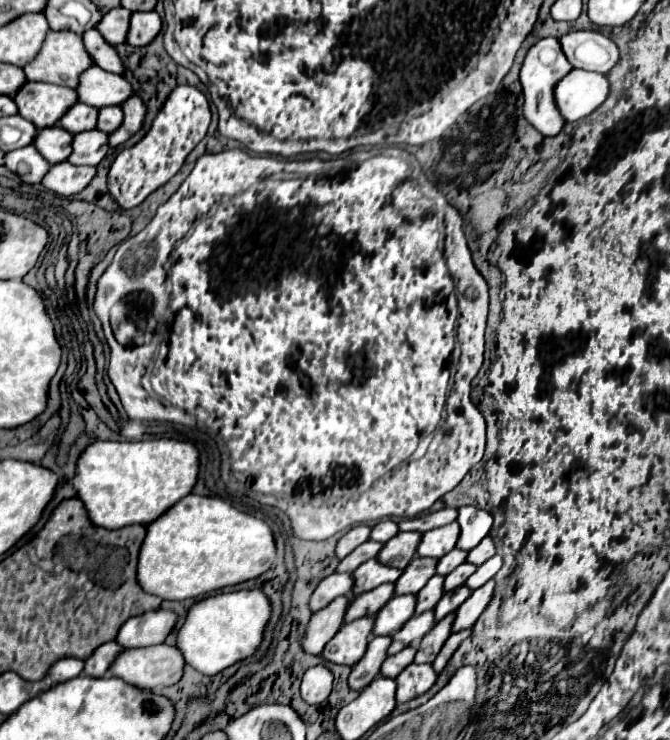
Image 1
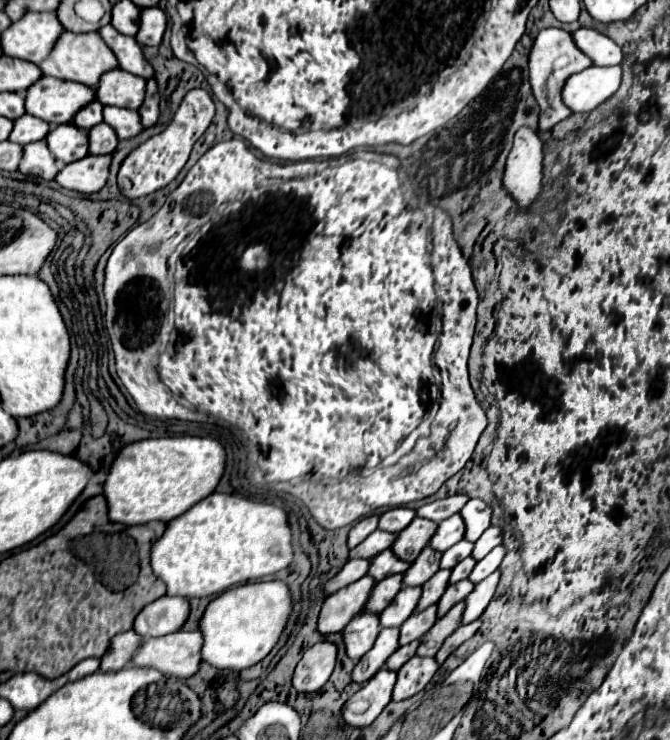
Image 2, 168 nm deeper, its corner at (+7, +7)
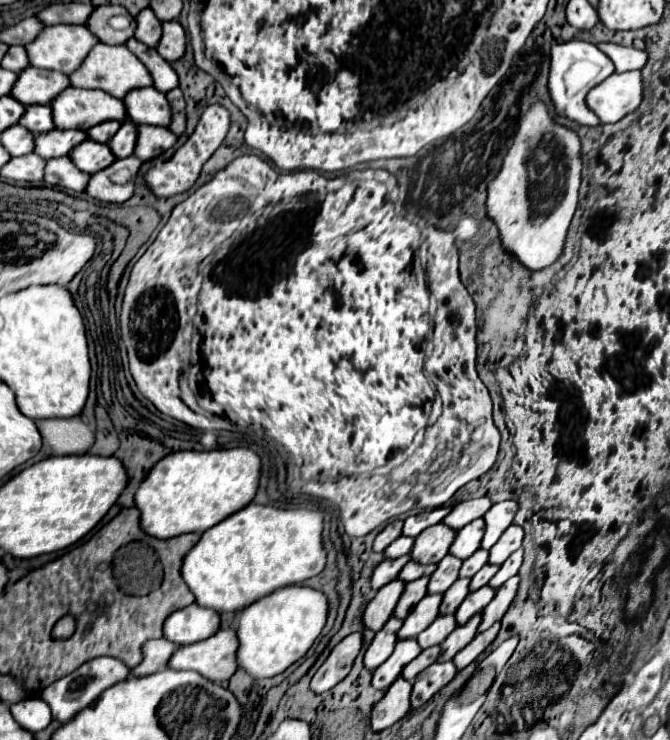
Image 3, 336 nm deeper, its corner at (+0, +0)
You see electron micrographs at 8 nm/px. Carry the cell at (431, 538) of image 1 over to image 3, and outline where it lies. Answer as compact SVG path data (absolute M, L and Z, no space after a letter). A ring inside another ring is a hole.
M477 518L473 522L469 522L467 526L463 526L459 532L457 532L457 538L451 546L451 554L461 558L461 560L467 560L473 552L477 552L481 548L481 540L483 540L483 518Z

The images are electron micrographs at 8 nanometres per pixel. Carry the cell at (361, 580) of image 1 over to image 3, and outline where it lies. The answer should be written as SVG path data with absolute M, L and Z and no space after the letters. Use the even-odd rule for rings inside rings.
M409 562L403 570L401 570L401 574L399 574L399 578L403 580L403 582L409 582L409 580L415 580L415 578L421 578L421 576L425 576L425 574L433 574L435 572L435 564L431 564L431 566L421 566L421 564L417 564L417 562Z

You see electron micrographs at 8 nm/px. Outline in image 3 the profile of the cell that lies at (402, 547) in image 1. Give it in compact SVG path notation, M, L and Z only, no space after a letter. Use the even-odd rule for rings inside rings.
M435 524L433 528L423 530L417 538L415 538L415 546L411 550L411 558L419 564L437 564L441 562L453 540L455 540L457 530L447 526L447 524Z

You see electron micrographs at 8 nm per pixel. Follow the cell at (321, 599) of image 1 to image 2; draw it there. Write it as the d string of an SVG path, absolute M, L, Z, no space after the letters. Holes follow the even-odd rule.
M352 559L352 561L348 561L334 577L330 577L326 581L324 595L330 595L330 593L338 591L340 587L344 587L344 585L348 585L348 583L358 581L360 577L364 577L366 571L368 571L368 565L370 565L368 559Z

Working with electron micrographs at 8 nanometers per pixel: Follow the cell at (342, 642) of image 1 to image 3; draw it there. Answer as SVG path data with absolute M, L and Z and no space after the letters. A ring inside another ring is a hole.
M391 618L391 620L383 626L383 630L377 632L377 636L373 638L371 646L369 646L367 652L365 652L365 668L367 668L367 670L379 668L379 666L385 662L385 658L389 658L389 656L393 654L395 642L397 642L397 632L399 632L401 624L403 624L403 622L401 622L399 618Z

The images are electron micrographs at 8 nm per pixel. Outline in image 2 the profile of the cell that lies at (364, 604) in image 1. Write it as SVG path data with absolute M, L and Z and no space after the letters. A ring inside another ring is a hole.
M390 575L390 577L378 581L374 585L374 589L370 591L364 611L380 613L390 603L390 599L394 599L394 595L400 591L400 587L402 587L402 575Z

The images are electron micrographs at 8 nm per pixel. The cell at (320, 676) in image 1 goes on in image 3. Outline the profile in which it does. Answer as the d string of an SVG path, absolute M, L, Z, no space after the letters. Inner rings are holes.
M353 632L347 638L343 638L333 648L333 652L325 660L325 664L313 676L311 690L321 694L325 690L331 690L333 686L337 686L351 672L351 666L353 666L357 654L361 652L361 648L363 648L363 632Z

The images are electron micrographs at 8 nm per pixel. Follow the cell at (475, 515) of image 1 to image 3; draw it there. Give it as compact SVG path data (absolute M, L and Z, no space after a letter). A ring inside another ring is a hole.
M505 500L499 504L493 504L491 510L483 516L485 518L485 536L483 536L483 548L491 550L491 546L501 538L501 534L513 524L513 518L519 510L517 500Z

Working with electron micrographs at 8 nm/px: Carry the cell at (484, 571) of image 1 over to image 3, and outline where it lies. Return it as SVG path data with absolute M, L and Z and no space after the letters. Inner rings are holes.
M523 548L515 550L515 554L513 554L507 562L503 562L503 564L501 564L501 570L491 578L491 582L489 582L489 584L491 584L491 586L495 586L495 588L503 586L511 576L515 576L515 574L519 572L521 562L523 562Z

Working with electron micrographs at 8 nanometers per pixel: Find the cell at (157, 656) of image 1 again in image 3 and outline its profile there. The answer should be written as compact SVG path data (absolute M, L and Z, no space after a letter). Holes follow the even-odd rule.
M233 628L219 630L213 638L181 646L169 666L173 670L197 670L213 682L227 682L239 668L237 664L237 634Z

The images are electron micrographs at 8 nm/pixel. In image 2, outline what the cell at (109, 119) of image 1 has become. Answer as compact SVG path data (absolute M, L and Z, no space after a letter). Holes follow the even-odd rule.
M104 107L102 115L104 115L104 123L108 123L116 131L118 139L130 139L142 131L136 111L122 107Z

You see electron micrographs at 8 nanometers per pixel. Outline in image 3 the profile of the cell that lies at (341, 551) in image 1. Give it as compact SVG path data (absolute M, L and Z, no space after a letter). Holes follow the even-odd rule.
M397 518L397 520L393 520L391 524L387 524L385 530L375 538L373 550L375 550L375 552L383 552L393 540L397 540L397 538L401 536L401 532L403 532L403 520Z

